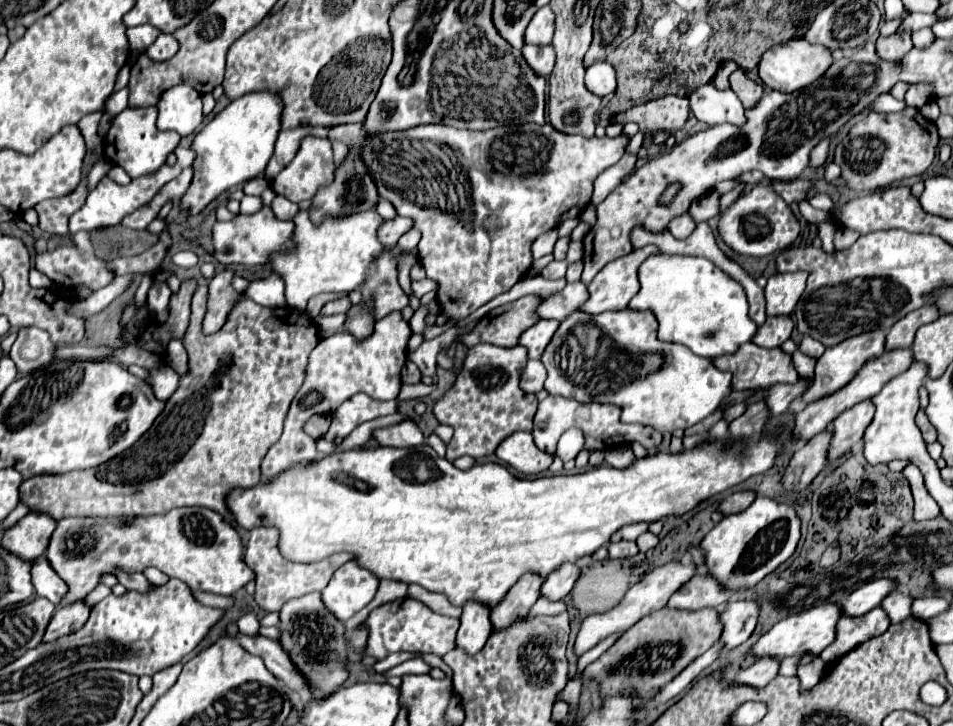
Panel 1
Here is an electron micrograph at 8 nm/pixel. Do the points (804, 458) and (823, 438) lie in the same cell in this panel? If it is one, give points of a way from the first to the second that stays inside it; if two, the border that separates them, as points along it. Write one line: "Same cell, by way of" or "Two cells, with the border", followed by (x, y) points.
Same cell, by way of (815, 449)

